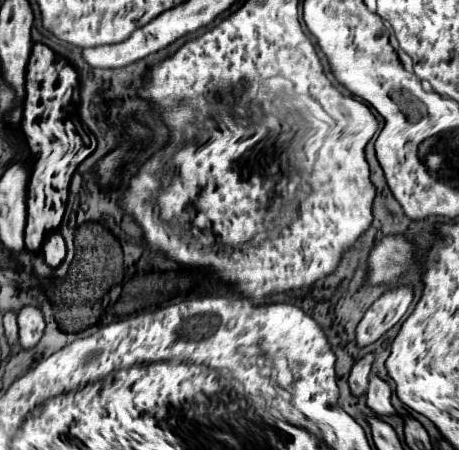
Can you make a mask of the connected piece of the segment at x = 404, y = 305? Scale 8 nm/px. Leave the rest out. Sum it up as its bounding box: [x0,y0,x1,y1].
[356,285,412,347]

